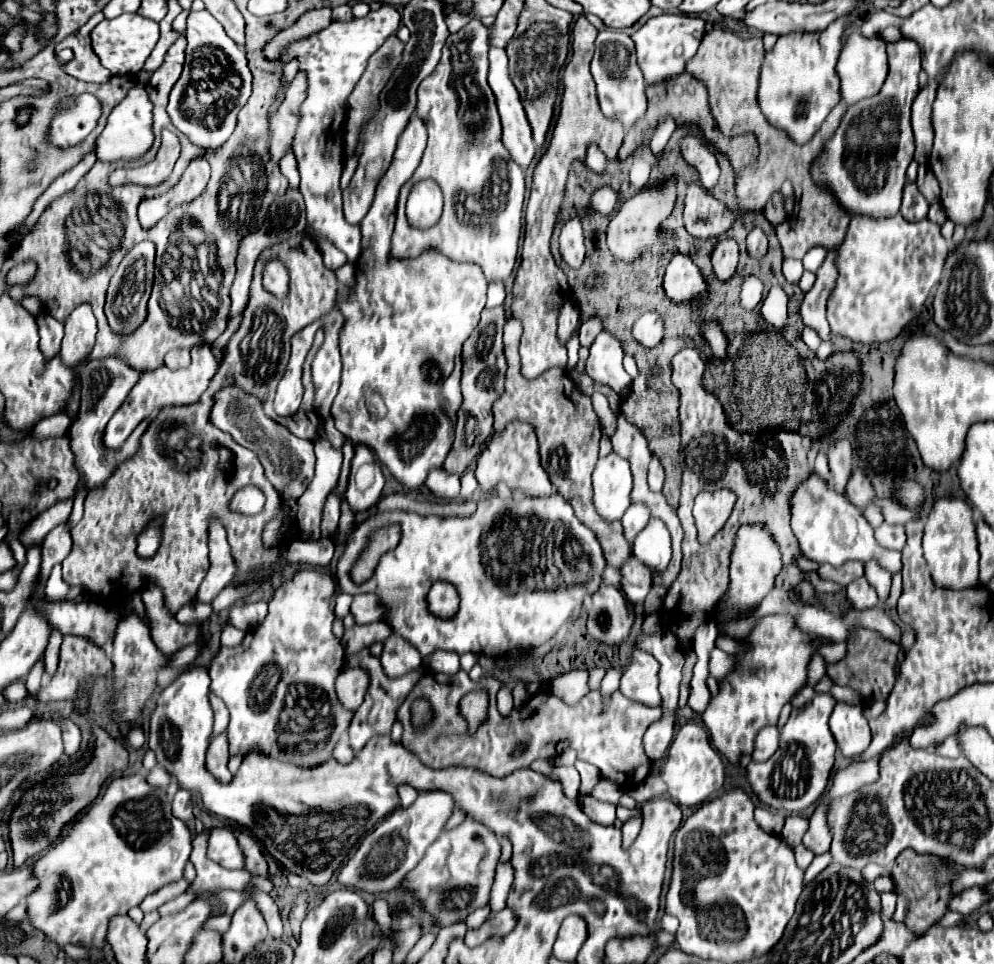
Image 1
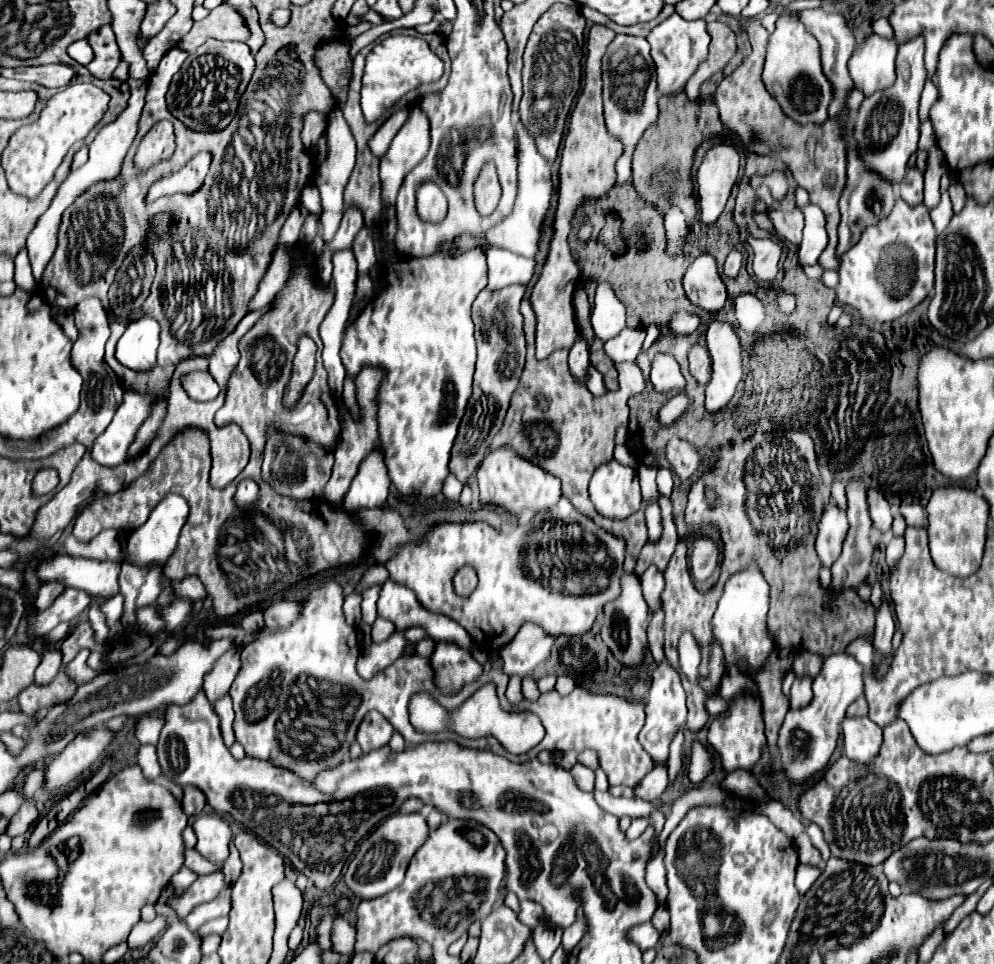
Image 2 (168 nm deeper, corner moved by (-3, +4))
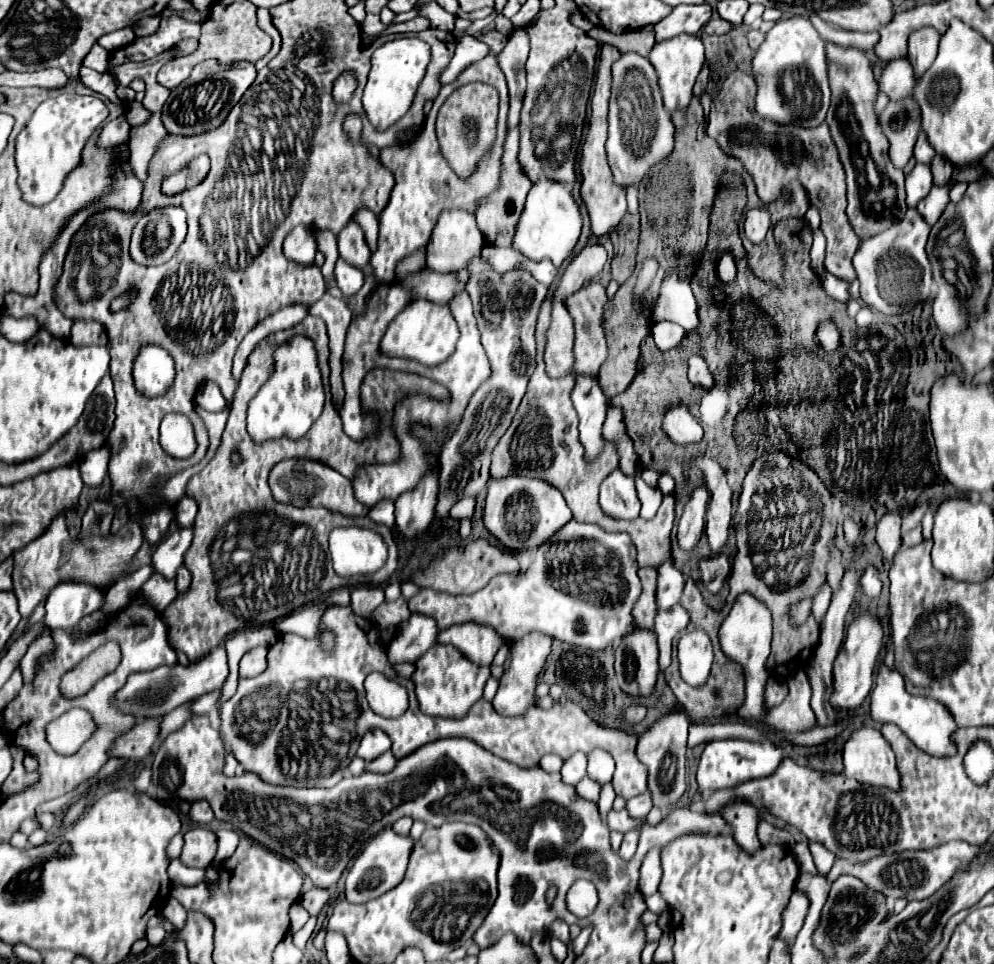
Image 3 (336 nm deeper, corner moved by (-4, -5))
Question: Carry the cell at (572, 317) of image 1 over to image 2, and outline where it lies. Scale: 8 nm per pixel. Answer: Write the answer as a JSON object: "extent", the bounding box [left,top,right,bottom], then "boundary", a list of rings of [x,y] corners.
{"extent":[568,335,590,381],"boundary":[[[582,335],[576,337],[576,343],[572,345],[570,349],[570,355],[568,355],[568,361],[570,361],[570,371],[576,379],[584,381],[586,379],[586,367],[590,365],[588,361],[588,345],[586,345],[586,339]]]}

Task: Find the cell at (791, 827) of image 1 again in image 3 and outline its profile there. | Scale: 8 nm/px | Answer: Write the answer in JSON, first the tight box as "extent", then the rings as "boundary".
{"extent":[719,802,761,854],"boundary":[[[733,802],[727,808],[723,808],[719,814],[733,826],[733,838],[741,844],[741,848],[747,854],[753,854],[761,842],[757,838],[757,816],[759,810],[745,802]]]}

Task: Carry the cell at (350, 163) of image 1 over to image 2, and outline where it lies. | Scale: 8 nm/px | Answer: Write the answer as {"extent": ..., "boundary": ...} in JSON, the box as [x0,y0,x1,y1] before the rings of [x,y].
{"extent":[368,109,409,158],"boundary":[[[403,109],[394,113],[378,129],[374,136],[368,141],[368,146],[378,158],[386,153],[392,139],[405,123],[409,115],[409,109]]]}

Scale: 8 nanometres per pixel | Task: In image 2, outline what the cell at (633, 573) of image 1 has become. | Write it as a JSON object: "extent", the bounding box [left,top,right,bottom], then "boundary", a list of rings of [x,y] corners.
{"extent":[640,567,664,611],"boundary":[[[650,567],[644,571],[640,581],[642,581],[642,593],[644,593],[644,599],[648,603],[648,609],[658,611],[660,609],[660,593],[664,589],[662,573],[656,567]]]}

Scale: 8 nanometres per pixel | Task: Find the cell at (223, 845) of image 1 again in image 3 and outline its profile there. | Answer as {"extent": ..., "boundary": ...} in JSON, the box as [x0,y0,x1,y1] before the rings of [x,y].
{"extent":[179,828,217,868],"boundary":[[[193,828],[183,834],[183,852],[179,860],[185,866],[195,866],[195,868],[207,868],[217,852],[217,836],[215,832],[207,828]]]}

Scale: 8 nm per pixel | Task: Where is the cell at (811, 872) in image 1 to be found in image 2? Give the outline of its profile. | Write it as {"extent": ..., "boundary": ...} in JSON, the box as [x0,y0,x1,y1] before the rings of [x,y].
{"extent":[796,865,820,893],"boundary":[[[800,865],[798,873],[796,873],[796,887],[800,893],[806,893],[810,889],[810,885],[816,881],[816,877],[820,875],[820,869],[814,865]]]}

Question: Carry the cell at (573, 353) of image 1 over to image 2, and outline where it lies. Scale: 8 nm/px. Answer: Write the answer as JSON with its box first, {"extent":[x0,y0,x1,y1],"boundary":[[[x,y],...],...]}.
{"extent":[586,366,607,397],"boundary":[[[592,366],[588,369],[586,387],[596,397],[603,395],[607,391],[602,375]]]}

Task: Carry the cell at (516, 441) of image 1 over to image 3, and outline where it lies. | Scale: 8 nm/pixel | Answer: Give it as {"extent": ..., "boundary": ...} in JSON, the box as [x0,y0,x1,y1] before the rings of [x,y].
{"extent":[483,476,573,552],"boundary":[[[509,476],[501,480],[491,480],[487,486],[487,500],[483,512],[485,528],[511,552],[539,548],[541,544],[545,544],[545,540],[559,532],[571,518],[573,518],[571,510],[565,504],[561,492],[543,480]]]}

